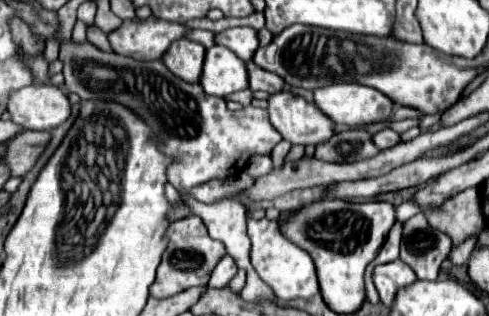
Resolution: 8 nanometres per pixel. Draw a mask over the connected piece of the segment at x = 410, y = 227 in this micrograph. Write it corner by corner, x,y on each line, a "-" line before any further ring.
422,213
406,221
400,245
400,259
414,269
418,279
434,281
450,249
452,239
446,233
430,227

